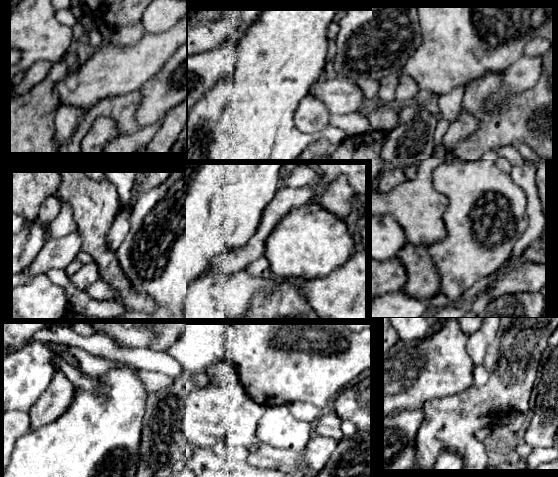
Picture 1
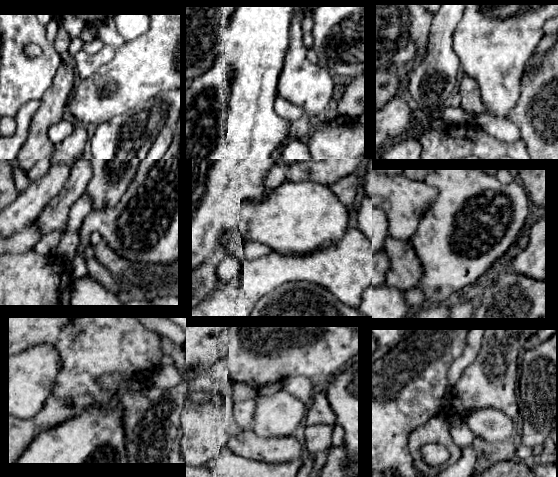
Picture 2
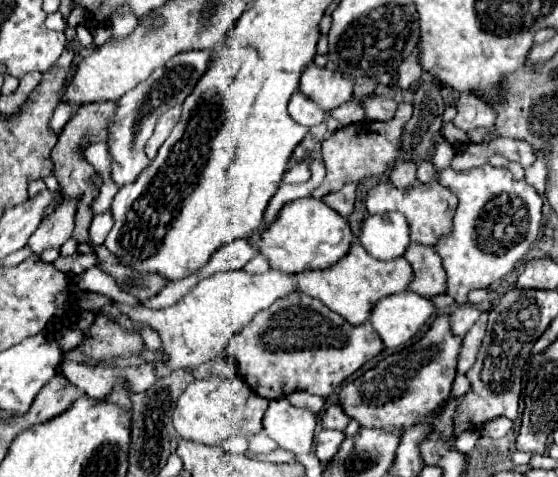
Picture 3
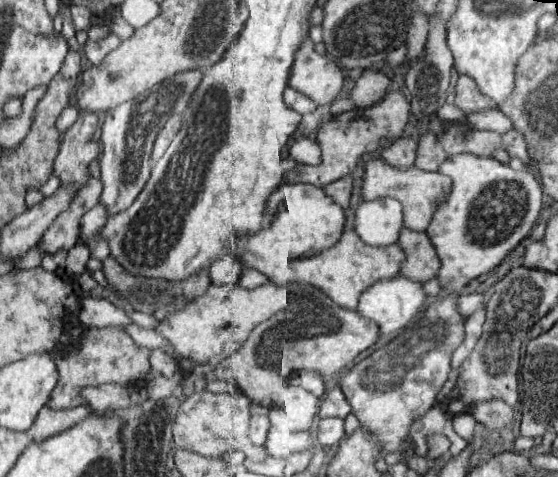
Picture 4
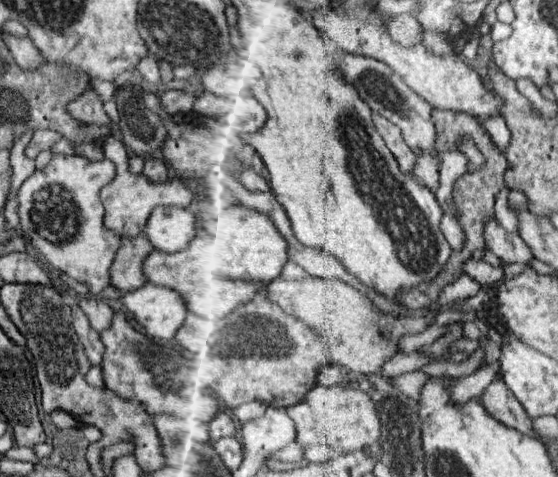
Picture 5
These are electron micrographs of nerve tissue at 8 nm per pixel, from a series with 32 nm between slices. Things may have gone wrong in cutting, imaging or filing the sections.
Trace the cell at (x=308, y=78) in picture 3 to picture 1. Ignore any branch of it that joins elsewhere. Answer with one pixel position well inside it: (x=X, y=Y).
(x=342, y=97)

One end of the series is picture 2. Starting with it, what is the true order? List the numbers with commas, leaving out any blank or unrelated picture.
2, 4, 3, 5, 1

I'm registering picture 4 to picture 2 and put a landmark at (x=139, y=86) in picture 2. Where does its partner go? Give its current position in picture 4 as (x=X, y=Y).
(x=147, y=72)

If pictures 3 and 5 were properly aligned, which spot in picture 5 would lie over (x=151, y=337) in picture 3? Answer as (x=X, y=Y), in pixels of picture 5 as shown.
(x=404, y=345)

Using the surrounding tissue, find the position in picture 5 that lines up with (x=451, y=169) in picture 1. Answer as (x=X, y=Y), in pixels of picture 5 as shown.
(x=95, y=163)

